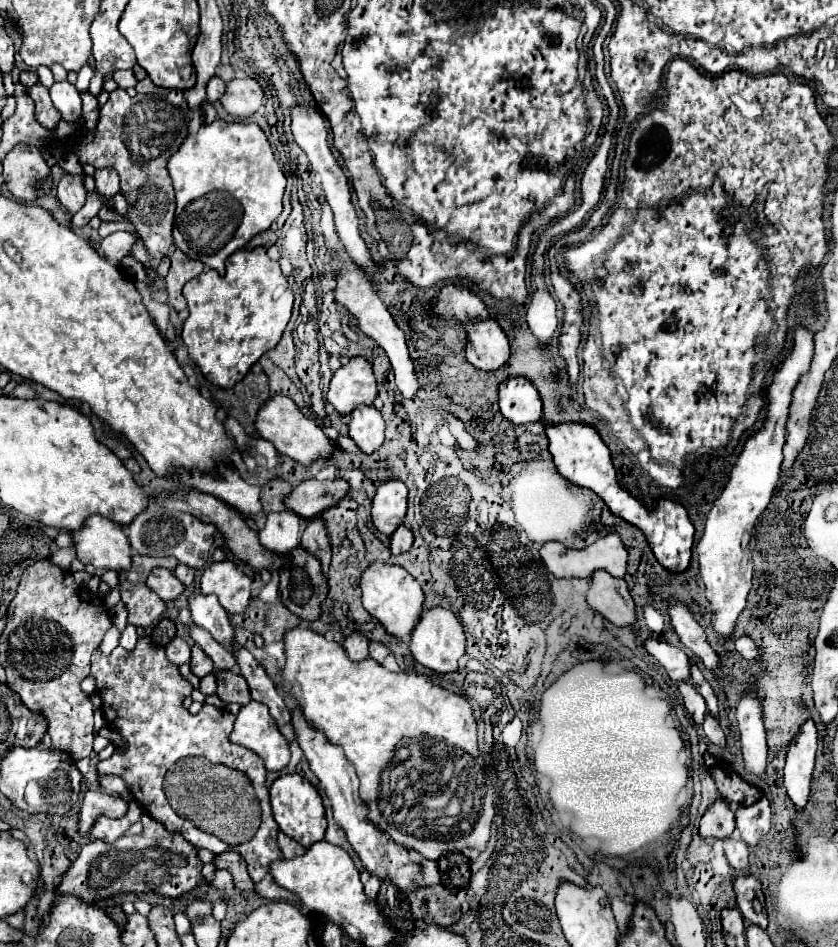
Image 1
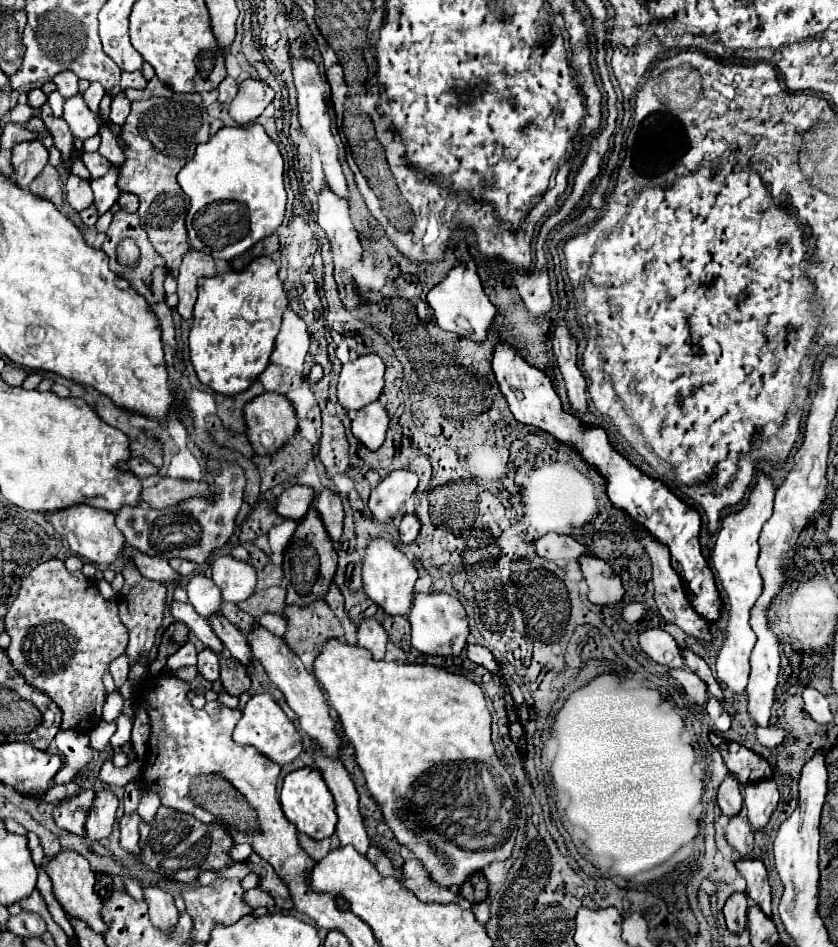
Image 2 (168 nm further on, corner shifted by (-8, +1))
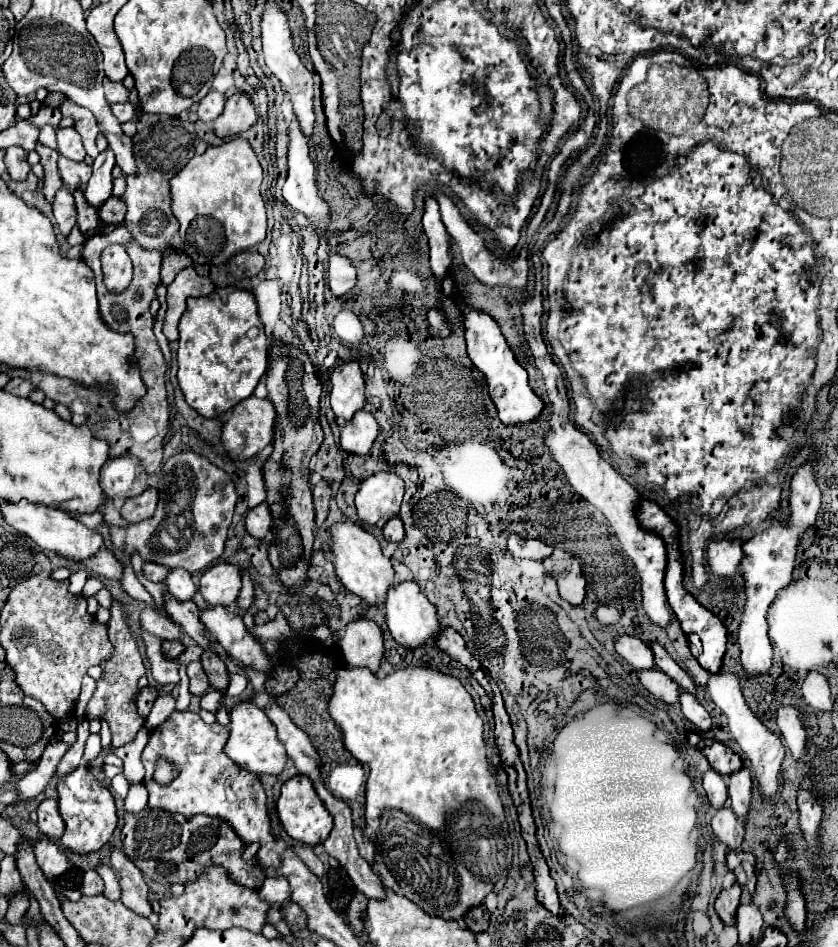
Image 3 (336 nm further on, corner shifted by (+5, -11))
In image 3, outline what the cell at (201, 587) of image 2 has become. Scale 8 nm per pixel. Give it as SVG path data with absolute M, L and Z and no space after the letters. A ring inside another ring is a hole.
M172 569L164 583L168 585L168 591L176 601L190 601L196 595L196 585L190 573L184 569Z

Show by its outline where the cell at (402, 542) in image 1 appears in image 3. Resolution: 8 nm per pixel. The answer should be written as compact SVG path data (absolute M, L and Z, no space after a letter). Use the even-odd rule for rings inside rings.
M392 517L386 525L384 525L384 539L392 541L392 543L400 543L404 541L406 531L404 531L404 523L400 517Z

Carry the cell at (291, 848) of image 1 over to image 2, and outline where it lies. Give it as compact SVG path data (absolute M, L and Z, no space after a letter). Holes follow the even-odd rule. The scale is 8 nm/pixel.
M299 835L299 843L301 847L311 855L311 859L323 859L329 853L329 839L323 841L315 841L309 835Z

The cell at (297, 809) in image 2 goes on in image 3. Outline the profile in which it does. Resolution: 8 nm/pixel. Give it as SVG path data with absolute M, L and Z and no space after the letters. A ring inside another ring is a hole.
M296 775L292 779L288 779L284 785L282 785L282 791L280 791L280 797L278 797L278 803L276 803L276 813L278 813L278 819L284 827L284 831L298 843L304 843L304 845L318 845L318 843L324 843L326 837L330 835L332 831L332 817L330 813L326 811L326 807L322 805L320 797L316 795L314 787L312 787L312 781L308 777L302 777L302 775Z

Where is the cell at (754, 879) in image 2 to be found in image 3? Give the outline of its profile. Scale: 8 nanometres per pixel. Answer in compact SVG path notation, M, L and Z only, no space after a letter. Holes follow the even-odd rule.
M728 851L726 853L728 869L736 875L736 883L742 889L748 889L750 895L756 891L756 875L754 875L754 855L746 851Z

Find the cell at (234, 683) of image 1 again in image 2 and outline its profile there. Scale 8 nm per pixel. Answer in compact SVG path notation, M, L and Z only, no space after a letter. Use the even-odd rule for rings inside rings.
M219 655L221 659L221 683L229 695L241 695L251 687L251 679L247 675L247 669L237 663L237 659Z

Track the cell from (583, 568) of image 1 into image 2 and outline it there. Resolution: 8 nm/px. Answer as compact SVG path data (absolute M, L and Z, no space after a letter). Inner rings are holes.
M557 533L543 535L543 537L535 539L533 545L535 545L535 551L537 551L539 557L551 559L551 561L577 559L583 553L591 553L587 547L577 543L571 535L557 535Z

